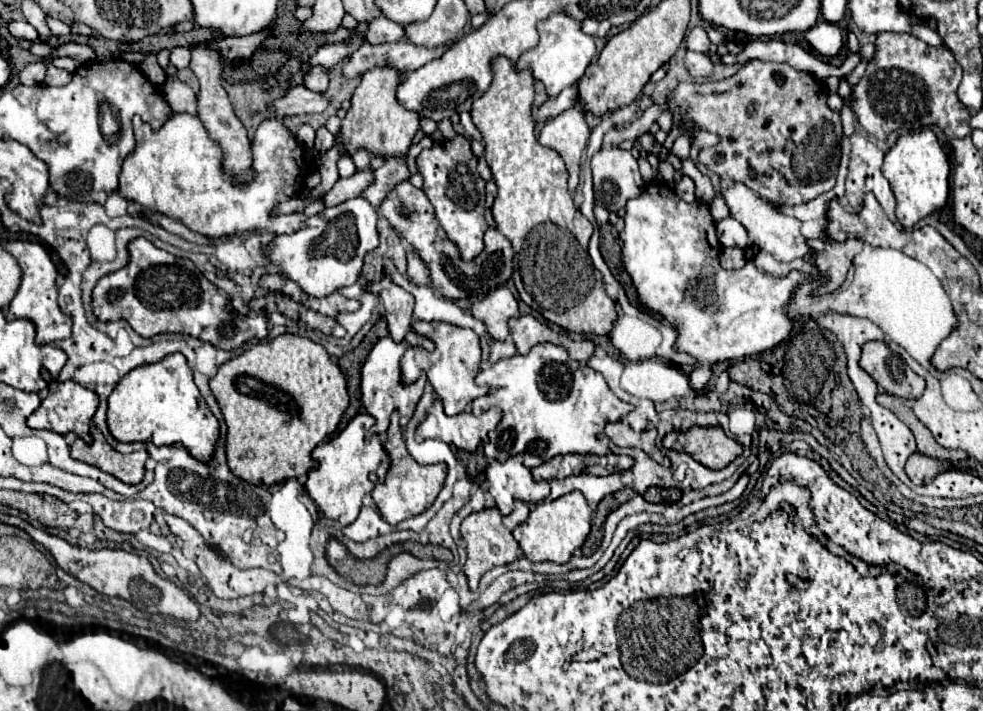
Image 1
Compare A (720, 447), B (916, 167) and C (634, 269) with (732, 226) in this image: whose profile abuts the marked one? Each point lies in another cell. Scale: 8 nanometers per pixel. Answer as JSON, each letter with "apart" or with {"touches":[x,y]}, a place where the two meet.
{"A":"apart","B":"apart","C":{"touches":[717,235]}}

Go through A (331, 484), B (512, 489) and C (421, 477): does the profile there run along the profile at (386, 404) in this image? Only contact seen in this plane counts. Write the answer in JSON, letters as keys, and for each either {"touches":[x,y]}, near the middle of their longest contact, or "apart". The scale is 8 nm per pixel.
{"A":{"touches":[374,424]},"B":"apart","C":{"touches":[390,418]}}

